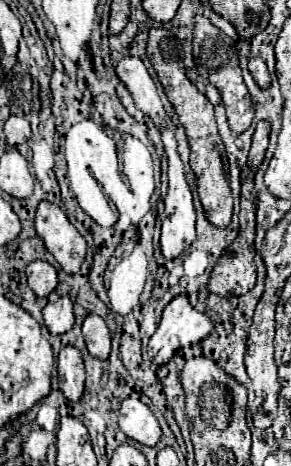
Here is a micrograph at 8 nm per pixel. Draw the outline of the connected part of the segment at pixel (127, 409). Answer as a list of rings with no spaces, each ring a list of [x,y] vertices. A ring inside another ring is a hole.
[[[126,398],[122,402],[120,430],[128,438],[132,438],[144,446],[156,446],[162,436],[160,424],[158,424],[156,416],[152,414],[152,410],[136,398]]]

